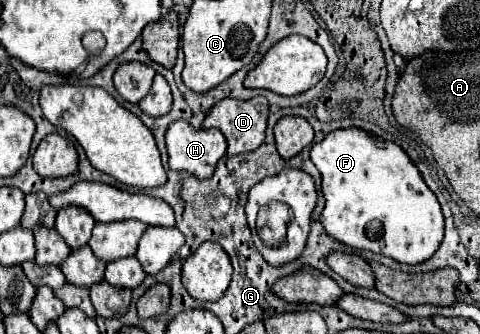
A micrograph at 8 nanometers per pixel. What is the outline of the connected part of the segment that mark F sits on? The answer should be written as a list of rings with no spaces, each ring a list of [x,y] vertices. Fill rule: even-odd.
[[[357,127],[337,129],[331,131],[321,143],[311,147],[311,161],[317,165],[323,177],[325,207],[319,219],[331,237],[353,249],[381,253],[409,265],[427,261],[439,249],[439,243],[443,241],[441,205],[435,193],[425,185],[415,163],[399,145]]]

